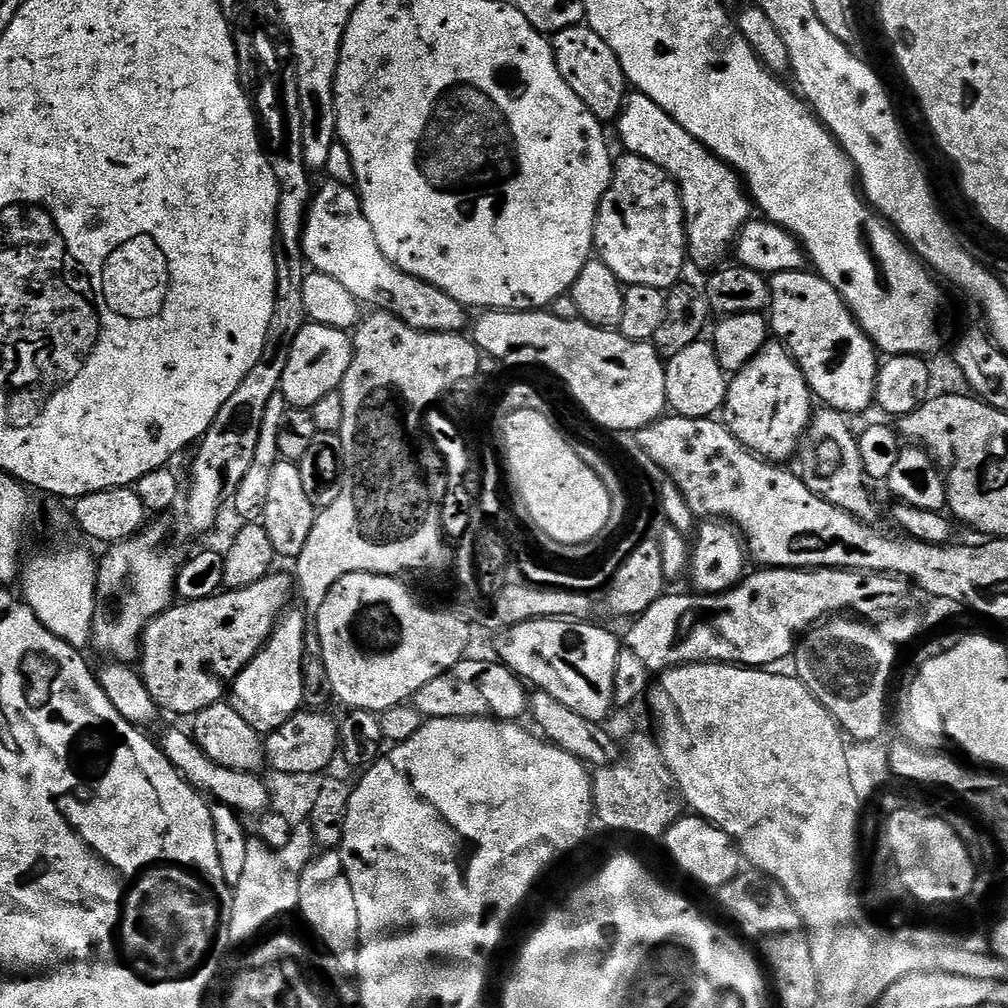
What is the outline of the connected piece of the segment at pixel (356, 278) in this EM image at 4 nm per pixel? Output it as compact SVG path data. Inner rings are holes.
M335 182L325 185L321 192L319 189L313 195L312 203L308 205L304 221L305 261L315 271L334 278L334 282L342 282L361 305L368 307L369 304L369 309L389 312L414 330L463 333L465 305L438 290L438 286L403 272L382 254L382 246L378 246L378 238L374 238L374 230L364 217L359 191Z

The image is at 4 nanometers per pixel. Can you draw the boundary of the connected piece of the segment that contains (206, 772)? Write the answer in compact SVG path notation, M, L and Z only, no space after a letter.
M168 728L158 736L158 743L164 751L164 757L180 771L180 775L196 789L197 793L207 794L215 803L235 809L245 817L256 818L260 813L269 811L270 799L267 786L257 773L239 772L230 770L226 766L218 766L218 762L211 760L185 729L184 732L180 728Z

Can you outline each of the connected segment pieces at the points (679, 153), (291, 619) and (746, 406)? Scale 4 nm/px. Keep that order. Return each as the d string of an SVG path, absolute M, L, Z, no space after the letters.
M633 91L625 99L619 124L623 151L654 162L654 166L670 173L680 187L684 198L684 233L688 236L687 259L700 268L715 269L727 252L729 255L741 226L750 219L750 197L736 169L698 143L662 106L640 92Z
M289 611L272 630L272 637L260 649L259 654L248 663L238 675L230 688L230 696L235 708L254 726L254 730L267 734L282 726L294 715L301 711L304 691L304 636L306 631L306 616L303 611Z
M769 342L741 372L731 377L722 420L749 451L767 461L788 462L800 447L813 411L812 391L792 353L783 343Z

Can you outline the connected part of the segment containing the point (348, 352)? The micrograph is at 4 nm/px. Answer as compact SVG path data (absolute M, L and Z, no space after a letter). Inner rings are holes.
M308 322L288 345L287 356L288 360L283 361L280 391L291 407L311 410L326 394L337 391L343 384L352 361L352 336L339 328Z

